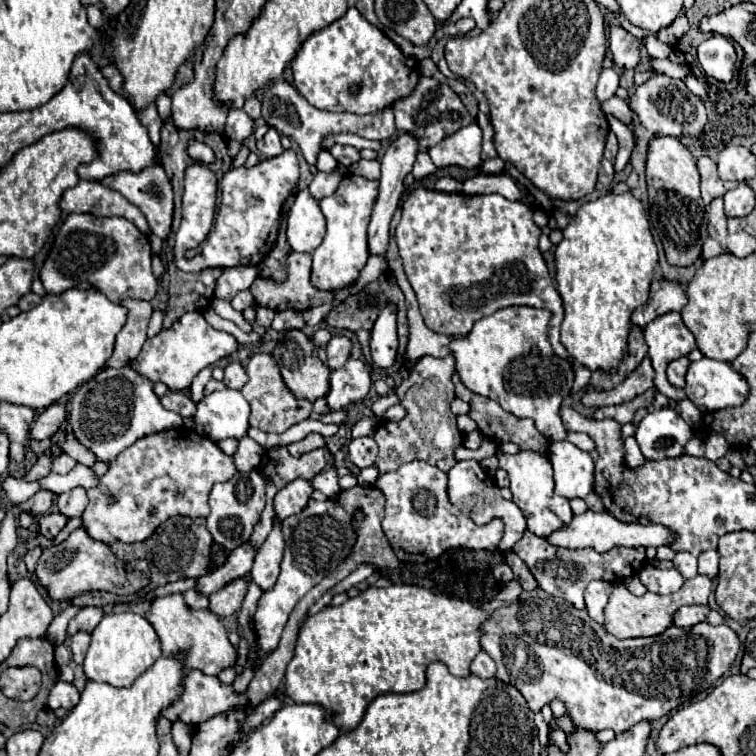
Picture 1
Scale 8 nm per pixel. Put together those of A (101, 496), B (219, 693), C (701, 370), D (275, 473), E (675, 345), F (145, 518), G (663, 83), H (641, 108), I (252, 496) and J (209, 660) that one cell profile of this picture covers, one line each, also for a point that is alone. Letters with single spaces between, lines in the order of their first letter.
A F
B
C
D
E
G H
I
J

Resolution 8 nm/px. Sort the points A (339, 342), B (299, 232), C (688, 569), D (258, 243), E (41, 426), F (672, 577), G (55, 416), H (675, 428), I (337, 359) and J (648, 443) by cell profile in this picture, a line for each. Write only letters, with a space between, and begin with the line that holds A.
A I
B
C
D
E G
F
H J

